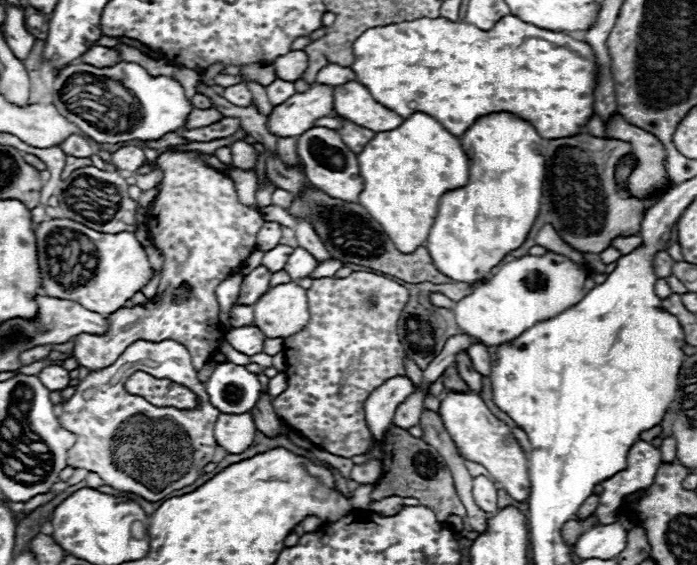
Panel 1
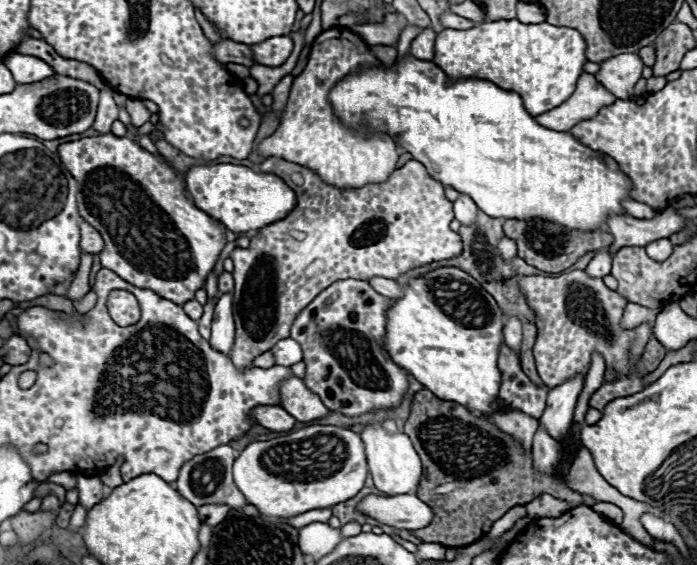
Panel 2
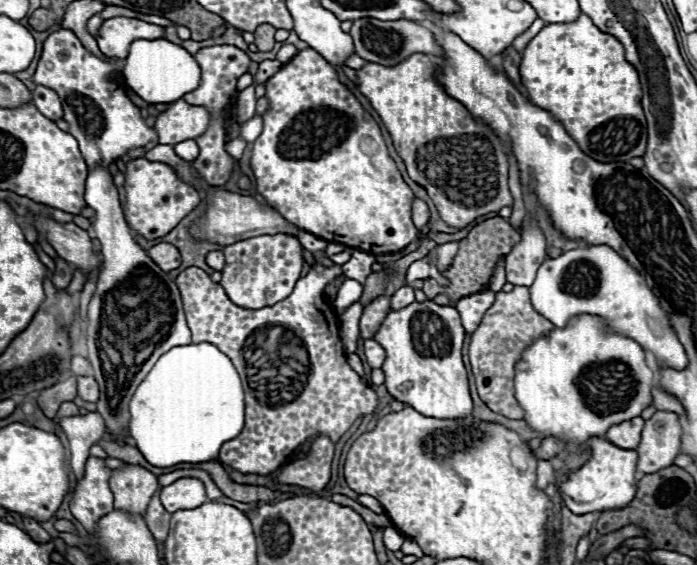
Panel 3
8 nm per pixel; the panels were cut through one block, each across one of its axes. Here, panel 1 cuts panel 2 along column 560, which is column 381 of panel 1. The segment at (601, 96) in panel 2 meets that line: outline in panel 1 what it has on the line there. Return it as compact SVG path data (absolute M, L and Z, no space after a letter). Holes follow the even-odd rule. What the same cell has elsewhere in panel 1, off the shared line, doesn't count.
M346 82L336 86L334 90L334 112L344 116L346 120L370 128L374 132L384 132L398 128L402 124L402 116L394 110L382 106L372 98L368 88L360 82Z

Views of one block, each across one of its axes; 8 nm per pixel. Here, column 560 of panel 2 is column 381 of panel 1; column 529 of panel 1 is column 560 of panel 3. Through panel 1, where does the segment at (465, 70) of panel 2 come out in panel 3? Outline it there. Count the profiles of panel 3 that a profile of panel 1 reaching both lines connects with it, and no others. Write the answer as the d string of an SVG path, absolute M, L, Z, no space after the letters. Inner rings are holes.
M580 14L568 24L546 24L522 52L520 78L530 102L550 110L590 158L598 162L628 162L632 158L644 156L646 118L640 106L642 88L638 72L630 62L626 62L622 44L614 36L600 32L586 14Z

